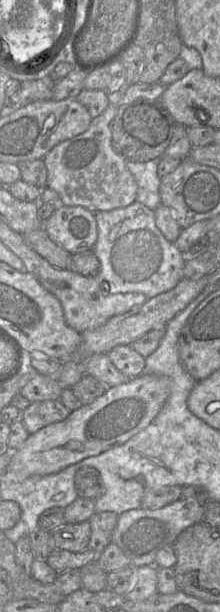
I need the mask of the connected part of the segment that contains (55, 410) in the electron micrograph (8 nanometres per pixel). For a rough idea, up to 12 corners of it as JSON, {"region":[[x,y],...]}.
{"region":[[60,399],[36,401],[22,411],[28,433],[65,420]]}

